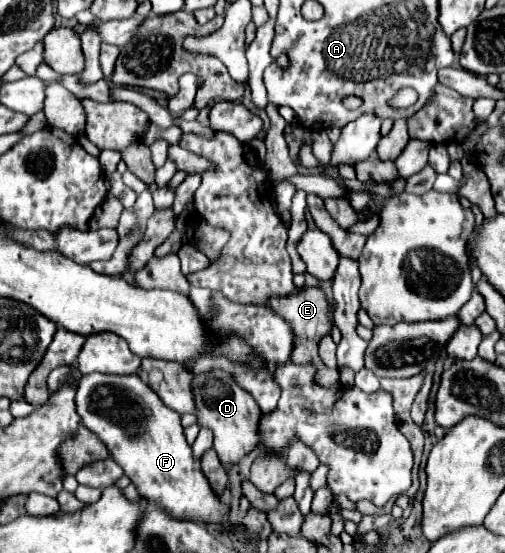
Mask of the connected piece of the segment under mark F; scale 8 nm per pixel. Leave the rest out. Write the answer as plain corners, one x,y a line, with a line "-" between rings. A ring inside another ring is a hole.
102,373
84,375
76,391
76,409
82,423
104,441
114,461
124,469
124,475
150,505
164,509
174,519
204,525
216,535
240,531
248,537
244,525
224,523
230,505
212,491
206,475
198,467
192,447
186,443
180,413
166,407
136,373
128,377

